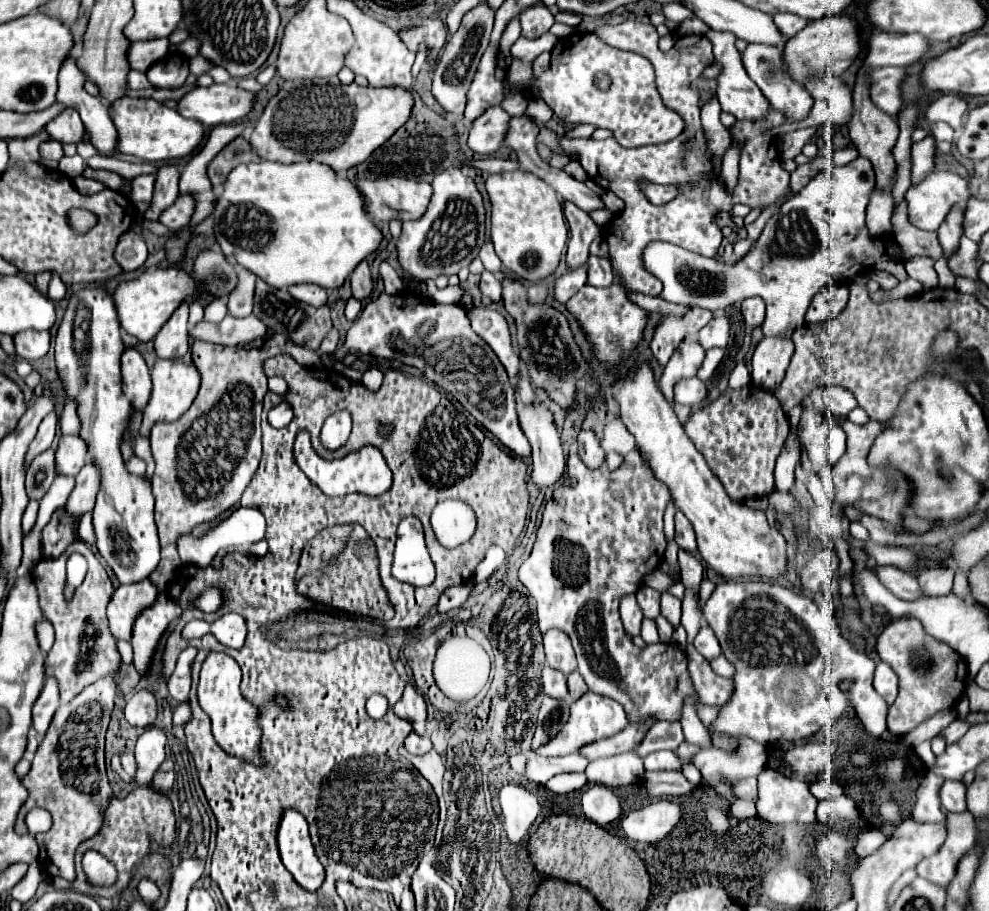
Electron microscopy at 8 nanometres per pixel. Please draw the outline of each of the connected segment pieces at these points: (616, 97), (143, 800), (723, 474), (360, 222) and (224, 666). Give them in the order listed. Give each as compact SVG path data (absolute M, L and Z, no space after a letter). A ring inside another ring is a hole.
M572 33L562 37L552 53L550 65L536 81L536 97L544 99L566 123L592 123L614 131L614 137L624 147L640 147L650 143L664 143L684 129L678 113L666 109L654 85L652 63L632 51L620 51L602 43L594 33ZM606 71L612 79L608 91L594 87L594 75Z
M136 789L128 795L128 799L114 799L112 805L106 809L106 821L104 829L89 839L90 849L102 853L110 863L114 863L118 871L118 879L114 885L108 889L122 889L128 885L128 881L134 875L136 863L150 851L150 841L156 841L160 848L169 849L176 841L176 827L174 827L174 813L172 813L172 803L148 789Z
M756 385L730 389L716 401L704 403L686 421L684 431L734 501L764 497L776 489L774 463L784 445L784 435L790 433L790 423L770 391Z
M260 161L260 163L248 163L248 165L238 165L230 177L224 183L224 193L218 199L218 205L214 207L214 233L216 239L222 247L222 253L226 257L230 257L234 253L234 259L246 267L248 271L252 271L254 275L258 275L260 279L264 279L268 285L274 285L278 289L288 287L288 285L296 285L296 283L314 283L320 285L324 289L336 289L342 287L346 277L354 271L354 267L368 259L372 253L376 253L380 249L380 243L384 239L382 231L376 227L374 219L368 215L366 211L366 197L362 195L362 191L356 187L354 181L350 181L348 177L340 177L332 167L318 163L318 161L304 161L304 163L292 163L292 165L284 165L284 163L270 163L270 161Z
M210 653L202 665L198 684L198 702L211 719L211 729L218 745L232 757L262 765L262 731L258 727L258 709L240 691L240 667L224 653Z

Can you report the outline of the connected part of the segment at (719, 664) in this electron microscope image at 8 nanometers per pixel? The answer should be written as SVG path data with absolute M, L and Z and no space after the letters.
M718 657L718 659L710 661L710 665L712 665L714 673L718 673L718 675L722 675L726 679L734 677L734 665L730 665L730 661L726 661L724 657Z

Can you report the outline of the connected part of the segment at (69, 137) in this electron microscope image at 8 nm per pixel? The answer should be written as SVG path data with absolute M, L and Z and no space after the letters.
M66 109L66 113L60 113L54 121L50 121L50 125L46 125L46 133L50 141L58 141L62 145L80 143L84 137L84 125L74 109Z

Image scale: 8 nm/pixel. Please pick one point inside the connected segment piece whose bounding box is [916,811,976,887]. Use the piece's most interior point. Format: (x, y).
(940, 869)

